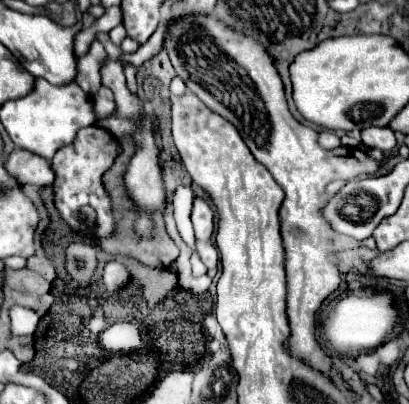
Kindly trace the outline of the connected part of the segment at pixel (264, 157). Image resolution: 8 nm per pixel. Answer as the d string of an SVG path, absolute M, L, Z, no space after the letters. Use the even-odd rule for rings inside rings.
M190 16L174 22L166 36L166 50L176 74L186 82L188 90L196 94L212 112L224 116L236 126L254 158L262 162L282 186L286 198L280 206L280 226L286 250L288 320L292 330L288 344L296 356L334 378L334 382L346 386L314 336L314 320L320 304L340 284L340 274L334 266L332 254L338 250L356 248L360 242L334 232L320 216L320 208L326 204L326 184L334 180L354 180L362 174L374 174L380 164L370 160L358 148L320 148L316 142L318 132L292 118L286 106L282 80L266 50L254 38L234 32L214 16Z

